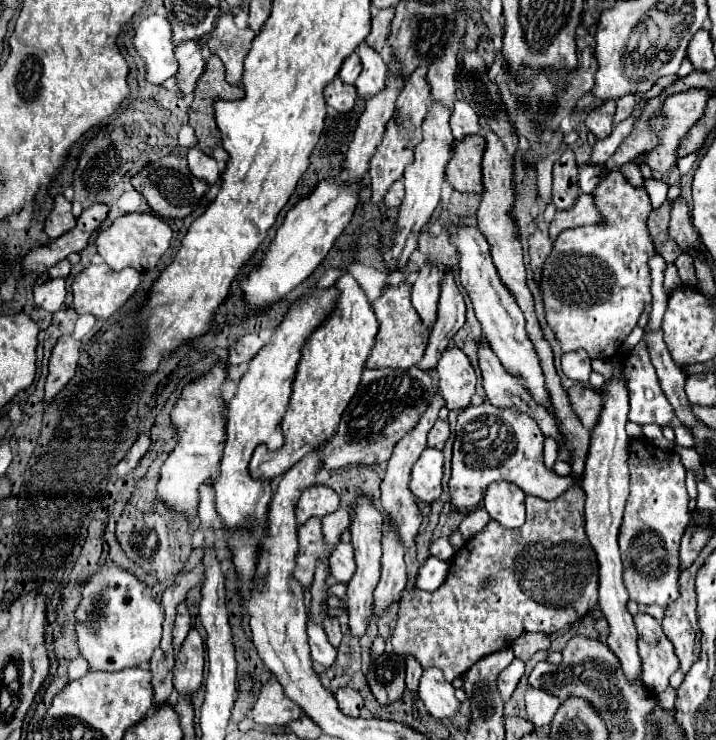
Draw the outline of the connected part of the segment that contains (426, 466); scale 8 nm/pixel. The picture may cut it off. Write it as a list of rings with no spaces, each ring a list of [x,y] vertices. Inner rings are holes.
[[[427,447],[411,471],[411,491],[413,495],[431,505],[441,495],[441,479],[443,479],[443,453],[439,449]]]

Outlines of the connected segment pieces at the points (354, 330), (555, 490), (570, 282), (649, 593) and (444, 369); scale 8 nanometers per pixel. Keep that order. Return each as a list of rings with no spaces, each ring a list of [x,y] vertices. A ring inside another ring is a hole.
[[[343,273],[335,281],[335,287],[339,291],[339,297],[333,311],[321,323],[321,327],[317,327],[309,335],[301,349],[301,363],[297,365],[289,409],[281,421],[285,445],[279,451],[269,451],[263,445],[257,447],[249,465],[253,477],[275,479],[277,475],[283,475],[289,467],[293,467],[293,463],[301,461],[303,455],[319,447],[323,441],[331,439],[335,435],[341,413],[357,391],[363,363],[375,343],[379,323],[373,313],[371,301],[351,273]]]
[[[489,401],[481,405],[469,405],[459,413],[455,425],[455,443],[453,443],[453,461],[451,461],[451,503],[457,509],[473,509],[481,503],[485,487],[491,481],[511,481],[527,493],[541,499],[557,499],[567,491],[569,485],[575,485],[575,479],[559,477],[543,465],[543,433],[525,415],[515,407],[495,407]],[[515,465],[523,465],[515,477]]]
[[[609,171],[593,189],[593,201],[601,213],[601,223],[565,229],[553,243],[551,257],[543,263],[541,291],[545,301],[545,319],[553,329],[563,351],[585,349],[591,359],[609,361],[625,337],[637,325],[639,315],[651,303],[651,279],[647,261],[655,255],[653,241],[647,231],[647,217],[651,213],[651,201],[645,189],[633,187],[621,171]]]
[[[635,437],[629,443],[629,471],[631,471],[631,495],[625,505],[623,523],[619,529],[619,547],[621,547],[621,559],[625,565],[625,587],[629,591],[629,597],[637,601],[639,605],[661,605],[667,607],[677,599],[677,579],[679,579],[679,567],[677,567],[677,551],[681,535],[689,523],[689,495],[685,489],[685,467],[681,463],[681,457],[675,451],[665,451],[661,447],[651,445],[645,437]]]
[[[453,345],[439,359],[437,371],[439,371],[439,391],[447,403],[445,407],[449,411],[465,409],[471,403],[477,383],[475,369],[467,355]]]

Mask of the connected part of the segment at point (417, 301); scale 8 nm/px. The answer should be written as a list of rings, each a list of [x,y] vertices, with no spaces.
[[[425,261],[425,265],[419,269],[419,277],[413,283],[413,293],[411,301],[417,313],[421,315],[423,323],[431,327],[437,317],[437,301],[439,301],[439,287],[441,287],[443,273],[431,263]]]

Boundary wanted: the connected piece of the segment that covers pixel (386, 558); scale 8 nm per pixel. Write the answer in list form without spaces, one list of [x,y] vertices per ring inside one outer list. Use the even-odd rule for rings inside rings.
[[[385,519],[381,531],[383,531],[383,539],[381,539],[383,557],[381,557],[381,579],[375,589],[375,615],[381,615],[391,601],[397,601],[401,597],[401,591],[405,589],[405,581],[407,581],[405,561],[403,561],[405,547],[401,545],[395,527]]]

